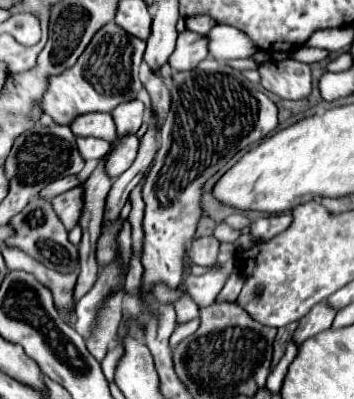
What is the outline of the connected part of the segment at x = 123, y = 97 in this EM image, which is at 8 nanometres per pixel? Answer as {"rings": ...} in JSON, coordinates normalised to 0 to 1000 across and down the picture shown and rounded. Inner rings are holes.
{"rings":[[[322,53],[294,63],[266,88],[220,158],[203,173],[186,173],[175,188],[141,198],[136,228],[119,248],[119,278],[141,288],[164,313],[192,313],[220,288],[260,278],[311,283],[333,263],[384,248],[401,223],[390,173],[407,123],[412,108],[401,98],[345,78],[345,68],[333,68]]]}

